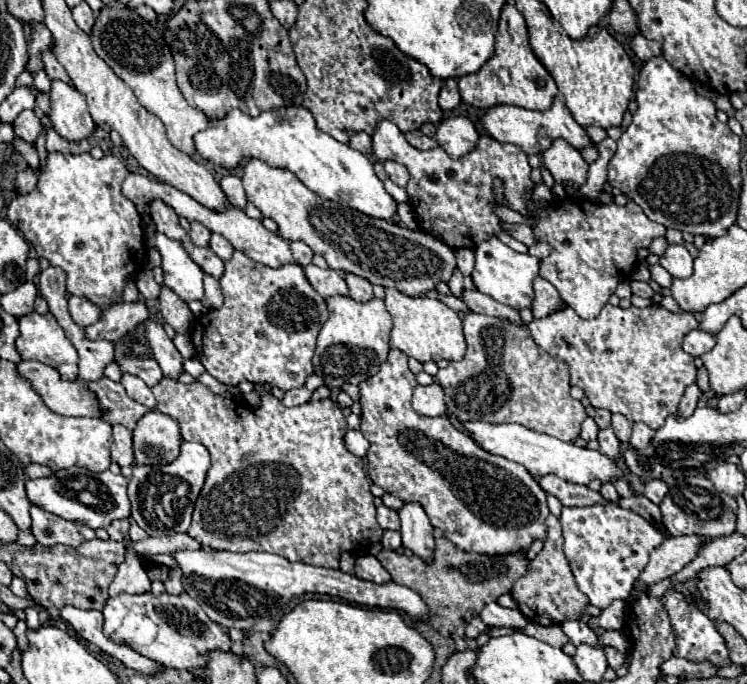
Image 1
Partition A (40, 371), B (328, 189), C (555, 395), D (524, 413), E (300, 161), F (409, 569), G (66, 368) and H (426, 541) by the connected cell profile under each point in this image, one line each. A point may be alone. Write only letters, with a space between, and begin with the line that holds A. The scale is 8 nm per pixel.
A
B E
C D
F
G
H

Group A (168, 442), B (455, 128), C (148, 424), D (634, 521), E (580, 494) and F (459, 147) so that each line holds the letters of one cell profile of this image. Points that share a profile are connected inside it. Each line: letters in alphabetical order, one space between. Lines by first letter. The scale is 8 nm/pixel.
A C
B F
D
E

